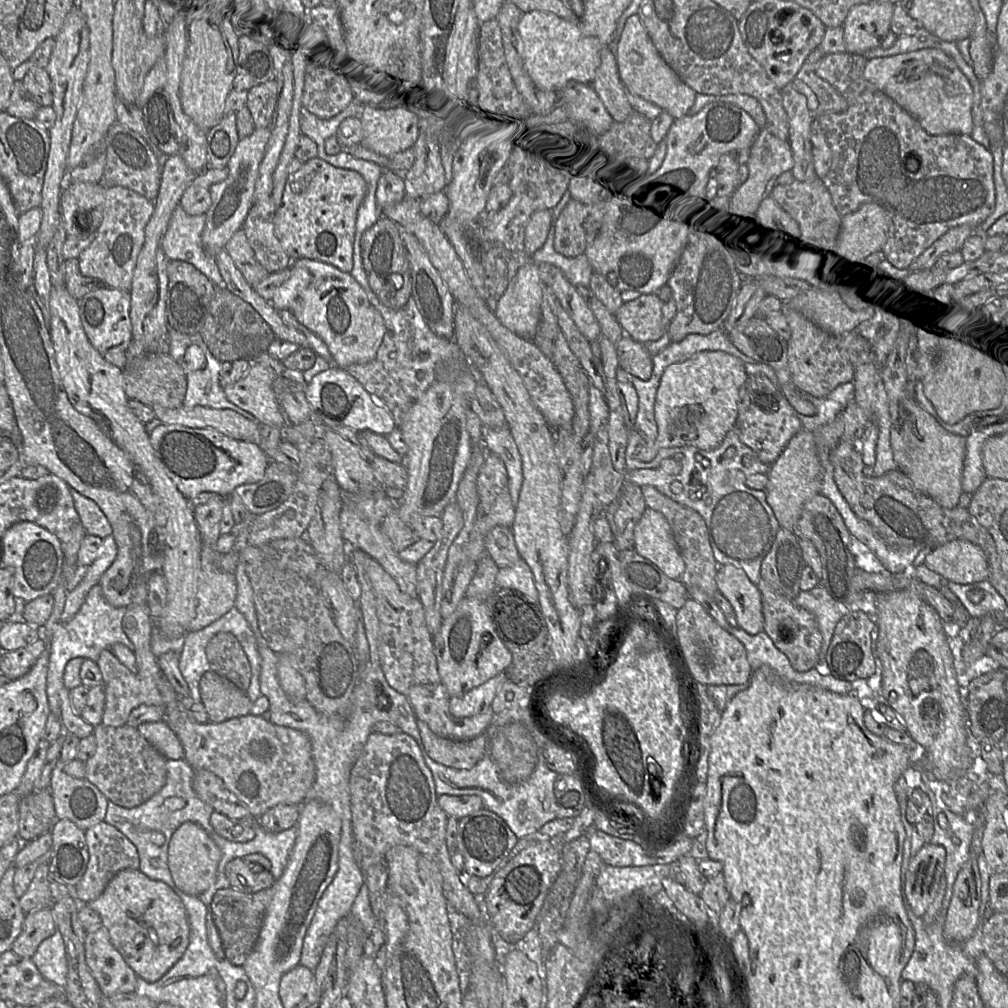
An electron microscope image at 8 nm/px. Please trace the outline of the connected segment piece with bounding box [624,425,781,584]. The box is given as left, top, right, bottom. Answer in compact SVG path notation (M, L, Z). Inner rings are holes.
M736 425L713 450L694 446L677 449L684 455L679 474L667 474L659 468L633 469L624 473L626 482L640 487L653 486L676 502L697 511L706 523L716 562L719 565L728 563L743 569L750 580L757 584L763 579L761 565L771 551L781 525L767 502L765 491L751 489L746 486L745 481L751 474L767 475L770 466L761 462L756 452L741 442ZM729 447L735 449L735 454L726 458L724 453Z

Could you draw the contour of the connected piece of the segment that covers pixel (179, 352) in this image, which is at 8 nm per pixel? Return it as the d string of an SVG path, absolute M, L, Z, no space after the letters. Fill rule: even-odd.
M169 327L168 337L169 354L179 363L187 376L187 391L182 403L183 407L203 406L220 410L229 409L247 417L255 423L260 423L251 413L239 408L227 399L225 390L219 382L223 362L218 361L213 356L199 333L183 334Z

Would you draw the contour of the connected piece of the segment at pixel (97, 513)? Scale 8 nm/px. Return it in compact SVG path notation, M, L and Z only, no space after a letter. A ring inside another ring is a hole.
M70 488L74 506L87 534L104 539L112 535L112 526L99 506L77 490Z

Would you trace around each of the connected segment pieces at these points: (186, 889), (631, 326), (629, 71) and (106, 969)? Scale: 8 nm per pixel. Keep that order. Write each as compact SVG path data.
M185 822L171 835L168 846L168 867L175 885L184 893L199 897L211 888L218 874L222 853L212 836L200 825Z
M656 293L642 294L635 300L624 302L614 313L614 317L628 337L645 344L659 340L667 332L668 323L664 321L662 306L663 303Z
M632 15L626 20L615 57L620 80L626 90L656 104L675 119L688 115L697 92L662 58L638 15Z
M101 927L86 930L85 958L91 974L107 997L135 993L138 976Z

